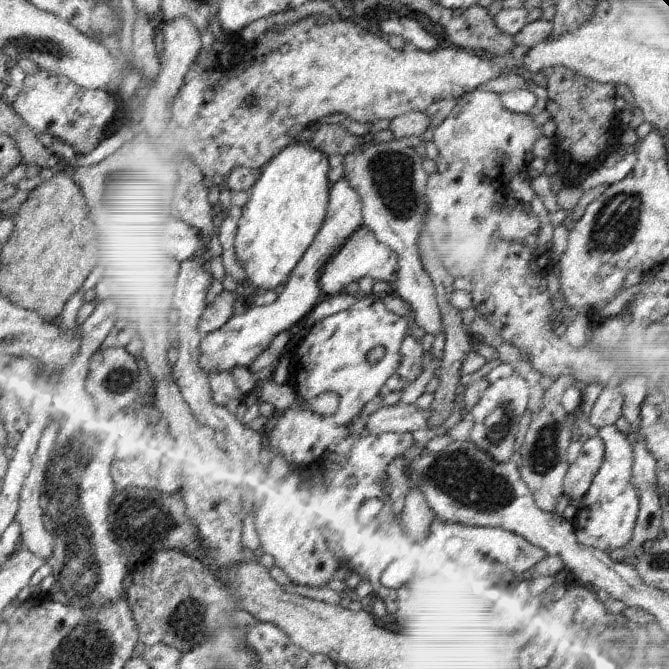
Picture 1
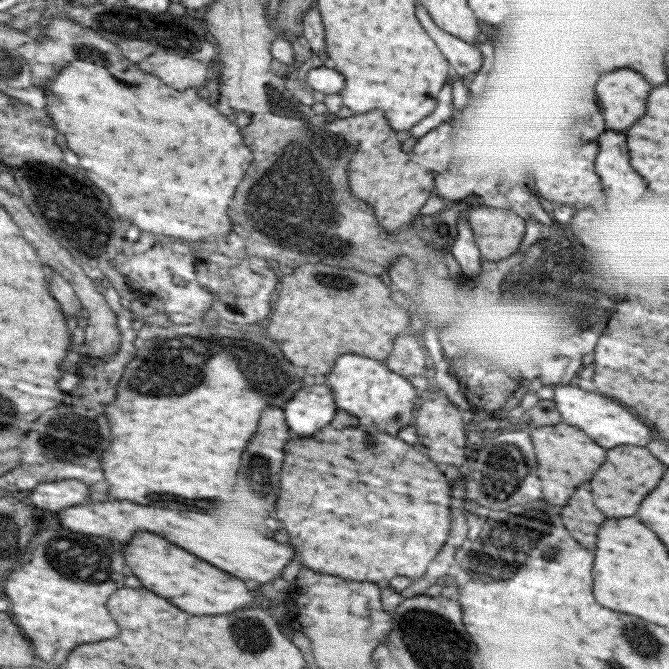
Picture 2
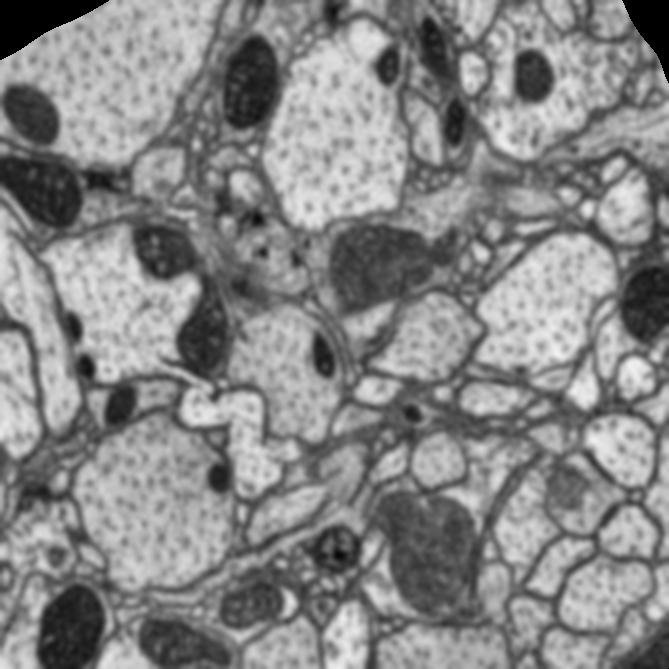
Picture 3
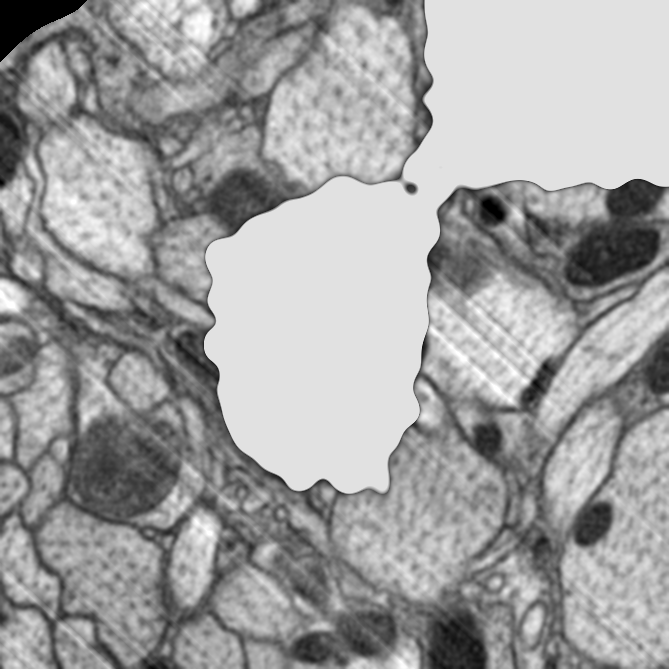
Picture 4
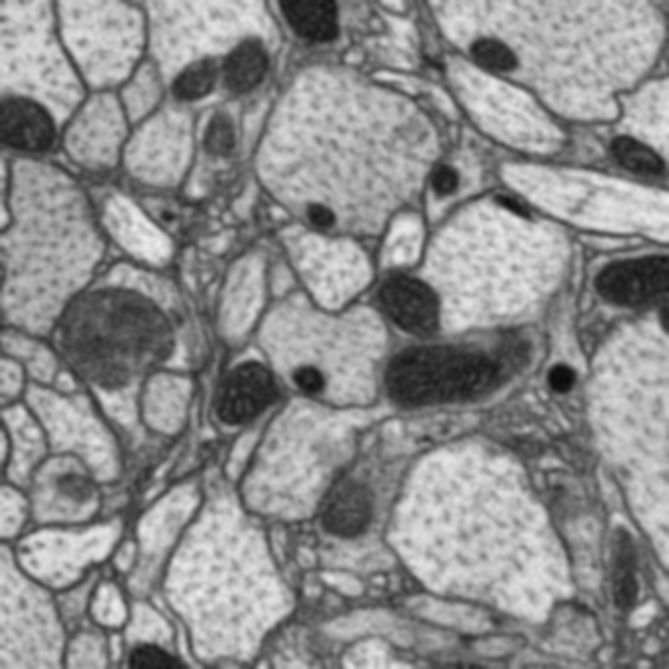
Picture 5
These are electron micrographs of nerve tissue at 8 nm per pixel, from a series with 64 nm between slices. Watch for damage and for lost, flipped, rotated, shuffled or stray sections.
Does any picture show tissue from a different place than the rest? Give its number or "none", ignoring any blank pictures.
1

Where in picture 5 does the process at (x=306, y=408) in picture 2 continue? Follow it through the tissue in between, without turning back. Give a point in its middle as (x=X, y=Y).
(x=404, y=243)

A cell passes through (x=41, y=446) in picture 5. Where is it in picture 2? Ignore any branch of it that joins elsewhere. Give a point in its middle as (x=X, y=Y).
(x=622, y=187)

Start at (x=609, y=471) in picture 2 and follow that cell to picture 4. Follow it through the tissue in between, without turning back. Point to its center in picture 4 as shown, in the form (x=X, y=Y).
(x=203, y=646)

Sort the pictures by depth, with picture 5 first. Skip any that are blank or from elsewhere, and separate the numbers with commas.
5, 4, 3, 2

